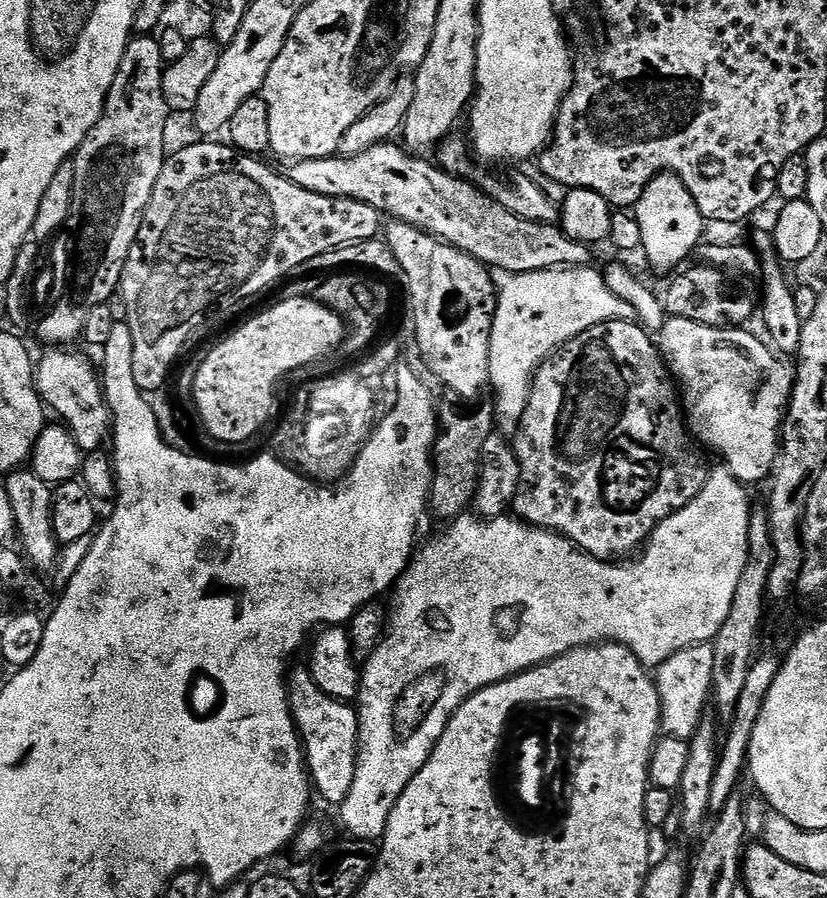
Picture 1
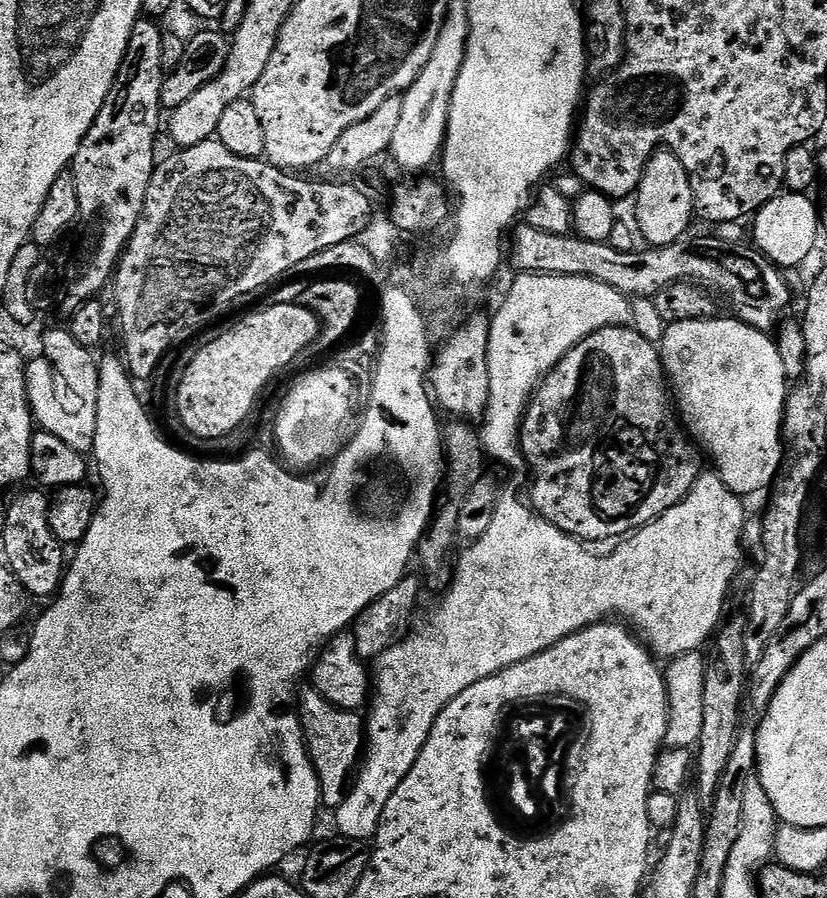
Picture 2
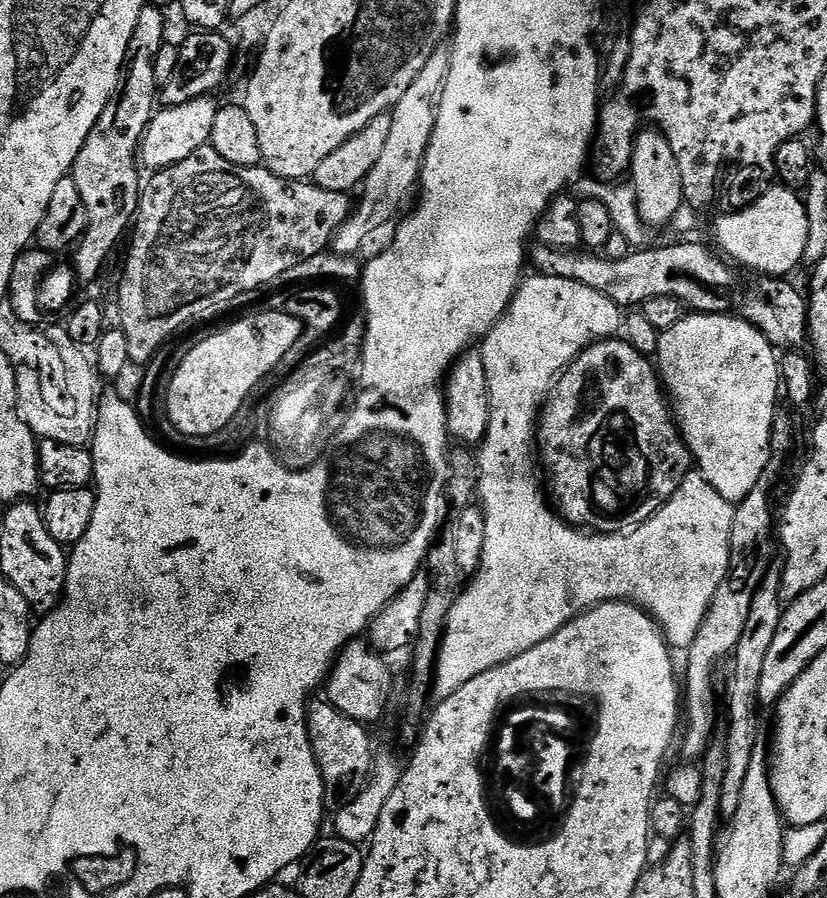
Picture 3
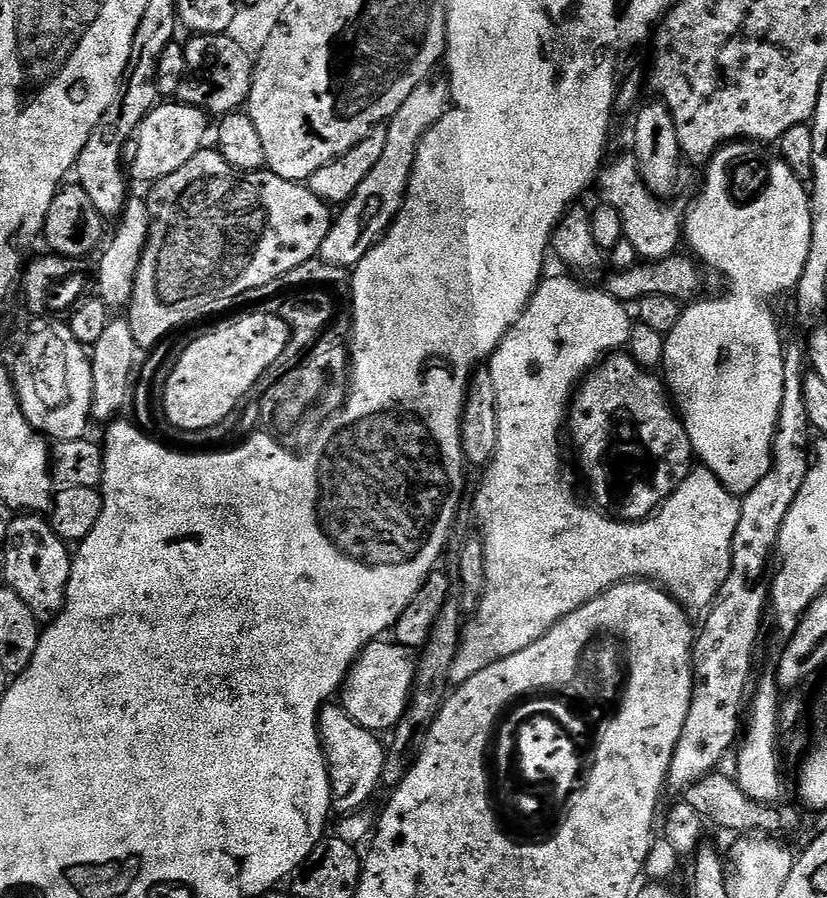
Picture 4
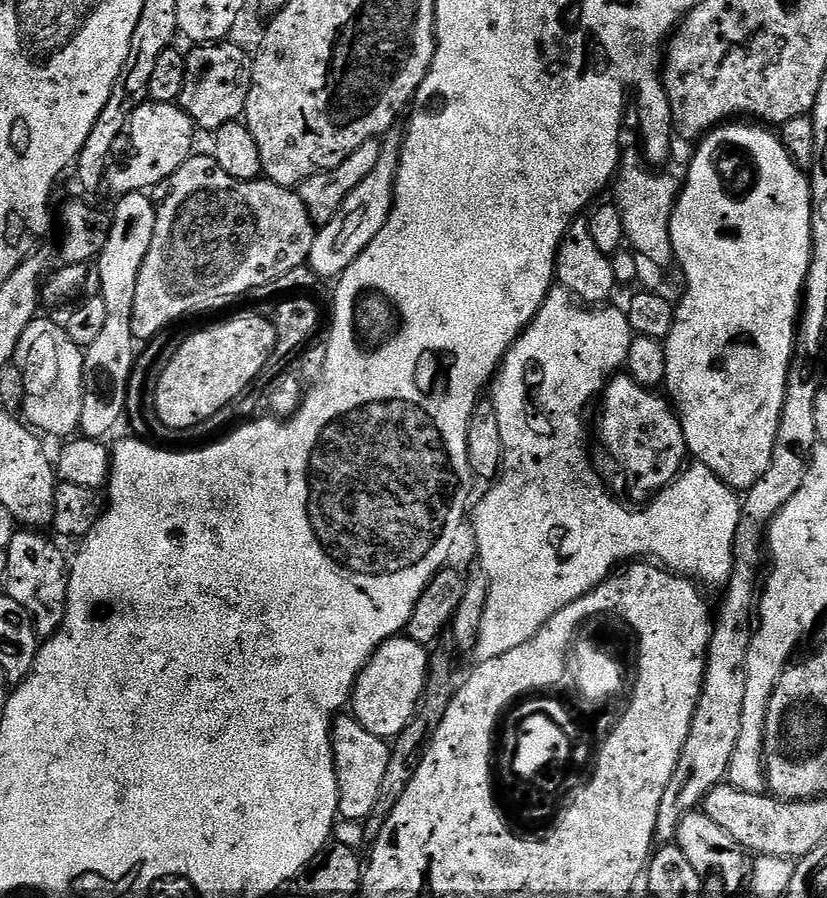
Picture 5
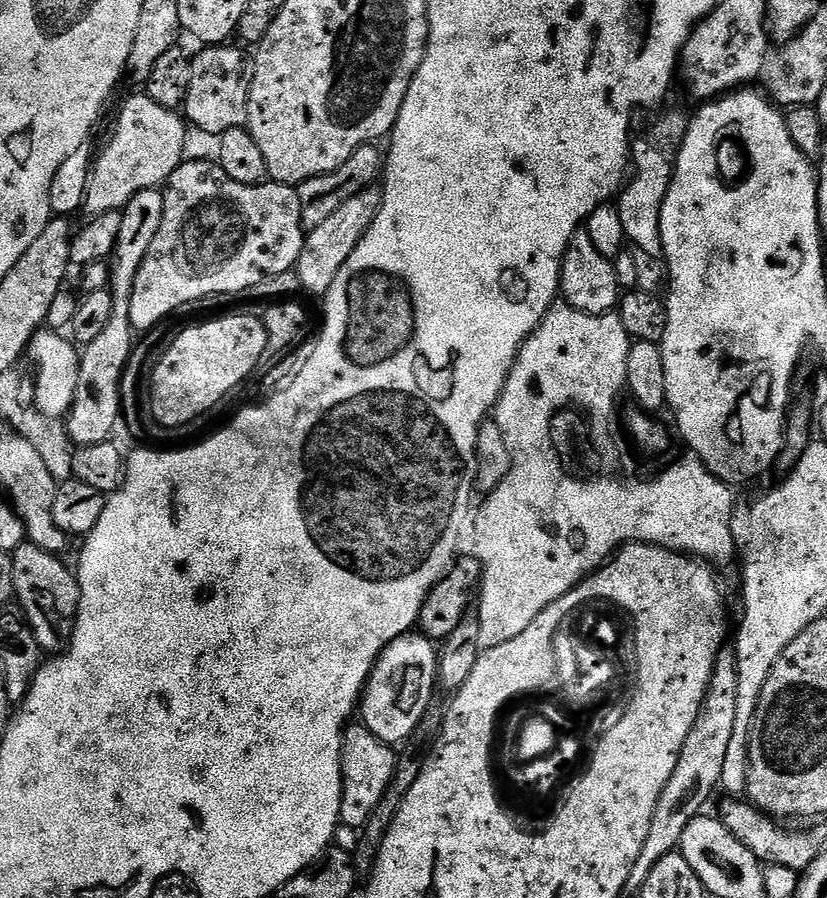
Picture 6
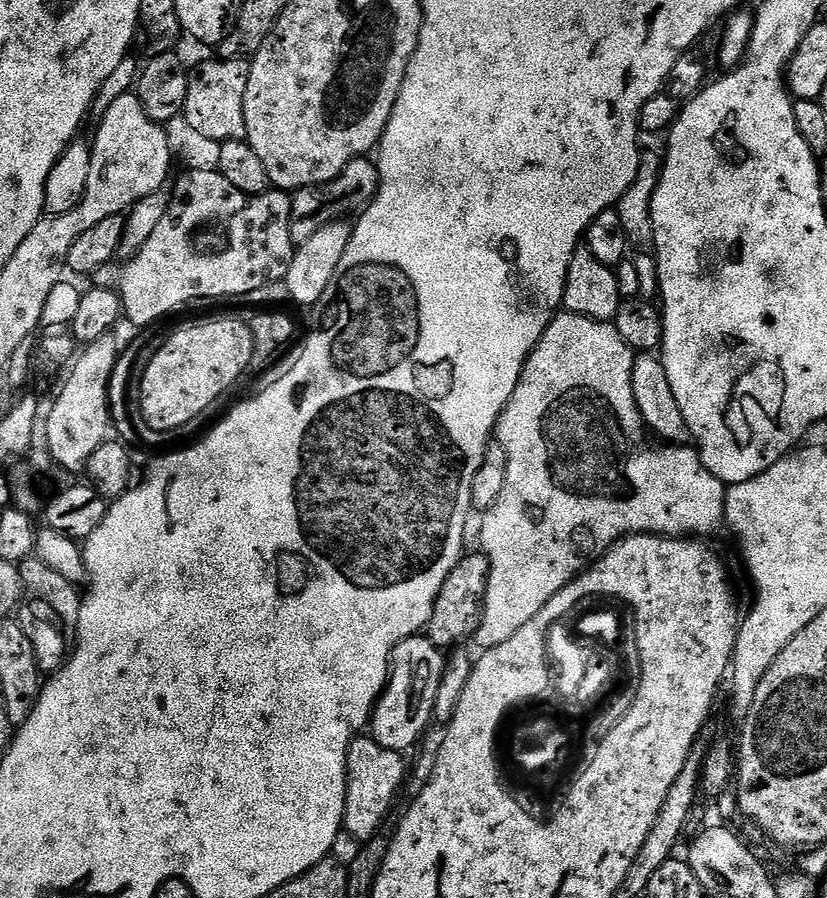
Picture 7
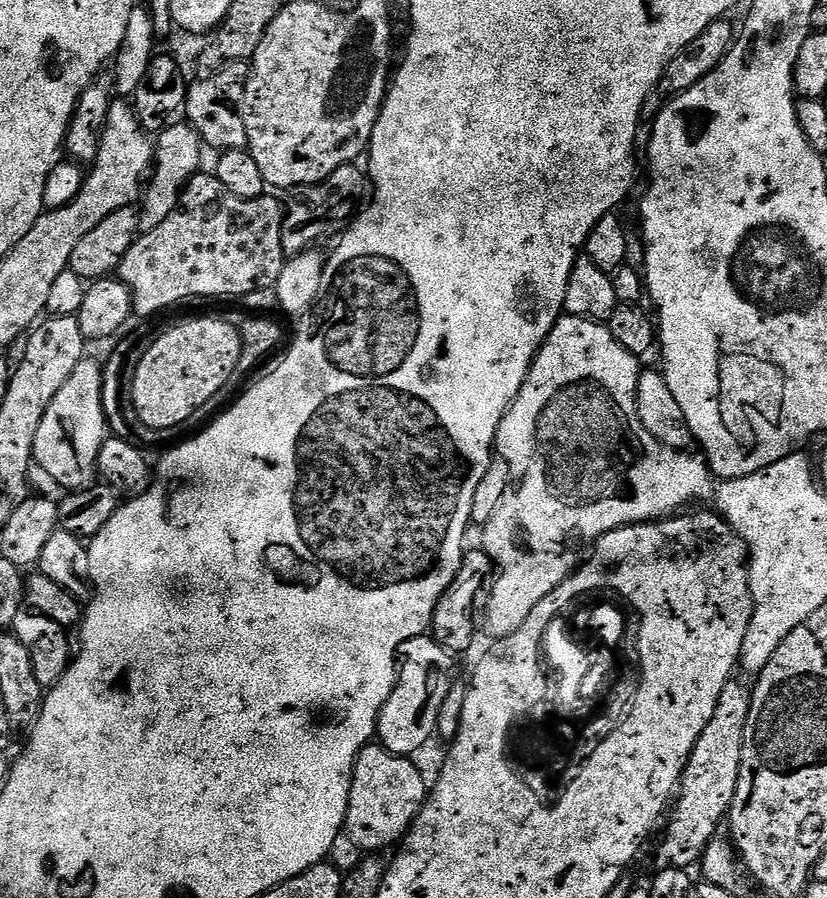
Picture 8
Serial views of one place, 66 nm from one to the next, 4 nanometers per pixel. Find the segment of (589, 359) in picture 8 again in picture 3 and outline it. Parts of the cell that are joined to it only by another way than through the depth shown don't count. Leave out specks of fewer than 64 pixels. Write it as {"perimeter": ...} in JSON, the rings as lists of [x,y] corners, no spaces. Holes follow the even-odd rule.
{"perimeter":[[[532,274],[529,280],[528,277],[521,279],[520,286],[512,296],[512,301],[508,303],[504,316],[488,331],[487,336],[483,337],[482,343],[479,345],[478,351],[482,354],[482,362],[486,362],[486,382],[490,390],[490,426],[488,431],[492,434],[500,432],[502,439],[512,440],[512,457],[500,464],[500,488],[492,488],[488,492],[488,506],[486,505],[488,529],[486,530],[485,548],[482,550],[480,568],[467,581],[464,592],[454,602],[454,610],[450,610],[450,618],[446,622],[444,641],[436,659],[434,692],[435,695],[438,694],[437,697],[443,698],[454,694],[454,690],[466,686],[466,682],[470,682],[470,678],[478,678],[478,674],[482,674],[502,662],[510,662],[510,658],[518,658],[518,654],[526,654],[526,650],[534,650],[534,646],[538,646],[538,642],[546,642],[546,638],[550,638],[555,632],[565,628],[575,616],[580,616],[589,608],[603,604],[605,600],[626,600],[639,604],[645,612],[651,612],[652,616],[655,617],[657,624],[663,628],[664,635],[673,649],[686,650],[690,646],[690,642],[694,642],[694,634],[698,634],[698,626],[702,626],[702,622],[710,610],[710,602],[714,602],[714,594],[718,594],[718,586],[726,578],[728,568],[732,565],[732,527],[734,526],[736,508],[733,501],[727,500],[699,470],[689,472],[679,490],[651,518],[627,530],[585,530],[583,527],[573,526],[556,511],[546,495],[546,488],[542,483],[541,473],[538,471],[538,445],[536,443],[536,426],[540,422],[540,413],[544,403],[552,395],[553,387],[560,373],[571,364],[572,359],[577,354],[598,340],[615,337],[621,328],[622,309],[619,304],[606,298],[606,294],[598,294],[598,290],[590,290],[590,286],[582,286],[582,282],[570,282],[566,278],[558,278],[557,276]]]}

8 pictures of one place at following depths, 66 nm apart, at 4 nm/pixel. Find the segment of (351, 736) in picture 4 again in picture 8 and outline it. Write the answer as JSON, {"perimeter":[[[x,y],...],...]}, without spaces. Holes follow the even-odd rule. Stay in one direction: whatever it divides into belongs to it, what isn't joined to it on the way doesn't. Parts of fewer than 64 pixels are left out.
{"perimeter":[[[376,742],[365,746],[364,749],[356,755],[356,764],[352,768],[352,785],[350,786],[350,794],[348,795],[348,812],[344,816],[343,827],[346,829],[346,834],[350,838],[354,838],[356,845],[358,845],[365,853],[376,854],[379,853],[379,848],[388,848],[391,844],[393,844],[393,846],[399,845],[404,837],[408,835],[408,829],[416,820],[416,816],[420,812],[420,807],[422,807],[425,800],[427,800],[430,791],[429,781],[424,781],[423,774],[411,764],[412,762],[413,761],[409,759],[409,757],[395,756],[394,753],[388,752],[383,746]]]}

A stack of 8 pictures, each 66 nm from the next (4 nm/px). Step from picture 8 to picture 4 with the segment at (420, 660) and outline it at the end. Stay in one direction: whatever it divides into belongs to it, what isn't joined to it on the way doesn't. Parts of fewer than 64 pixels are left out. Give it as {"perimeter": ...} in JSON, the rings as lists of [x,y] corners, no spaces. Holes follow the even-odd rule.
{"perimeter":[[[377,638],[361,649],[338,693],[338,703],[346,710],[346,714],[350,714],[350,718],[354,718],[358,726],[366,726],[366,730],[377,734],[387,733],[400,721],[408,704],[412,678],[416,673],[409,649],[401,648],[395,642],[387,644],[386,641],[387,639]]]}

